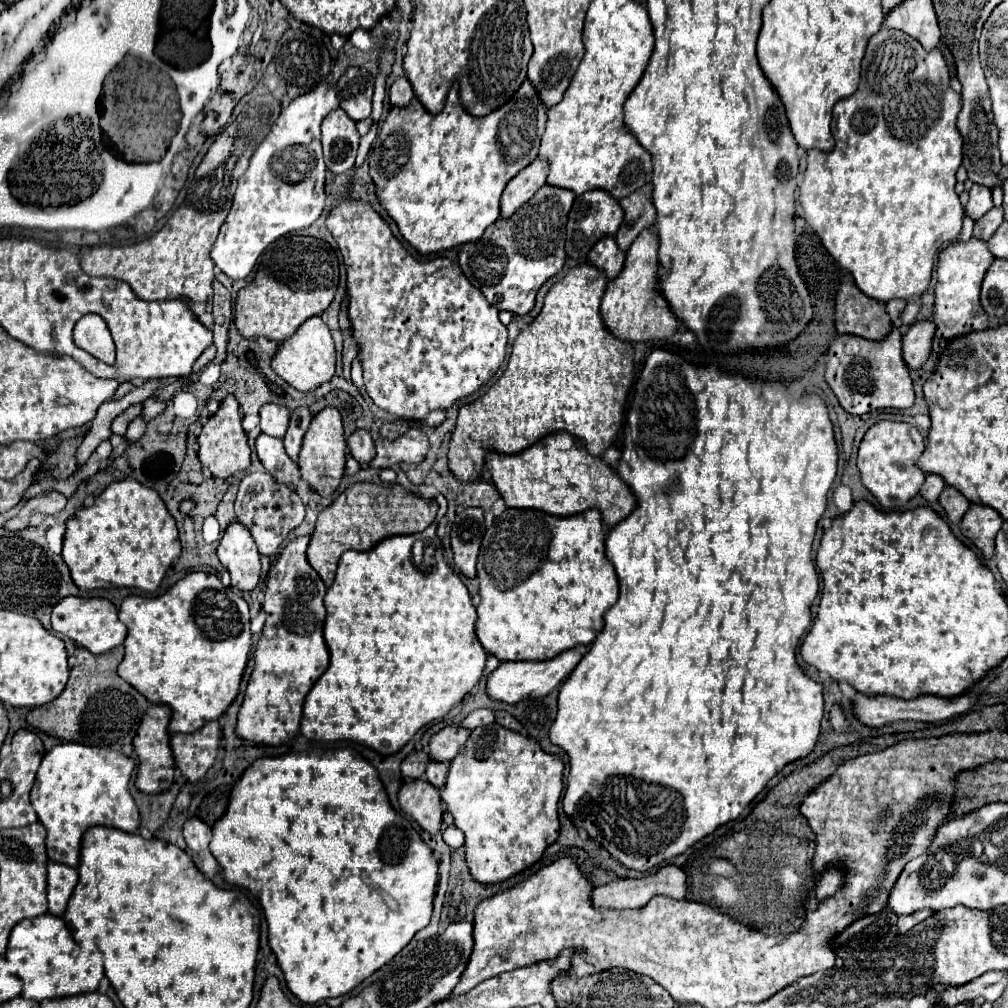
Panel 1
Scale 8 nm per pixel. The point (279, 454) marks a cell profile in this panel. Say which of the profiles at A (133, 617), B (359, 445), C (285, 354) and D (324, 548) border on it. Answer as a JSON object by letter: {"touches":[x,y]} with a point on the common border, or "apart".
{"A":"apart","B":"apart","C":"apart","D":"apart"}

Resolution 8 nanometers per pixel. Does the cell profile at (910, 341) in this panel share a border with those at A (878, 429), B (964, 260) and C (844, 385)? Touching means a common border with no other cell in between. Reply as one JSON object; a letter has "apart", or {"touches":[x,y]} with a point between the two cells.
{"A":"apart","B":{"touches":[934,336]},"C":{"touches":[902,354]}}

